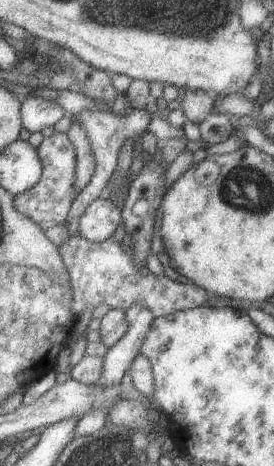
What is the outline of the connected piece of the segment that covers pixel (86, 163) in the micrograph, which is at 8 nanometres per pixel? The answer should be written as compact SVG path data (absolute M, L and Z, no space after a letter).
M72 119L67 133L70 135L76 147L76 192L82 192L96 174L98 166L96 154L94 154L90 138L88 138L88 134L86 134L86 128L82 128L80 122L76 122L76 120Z

